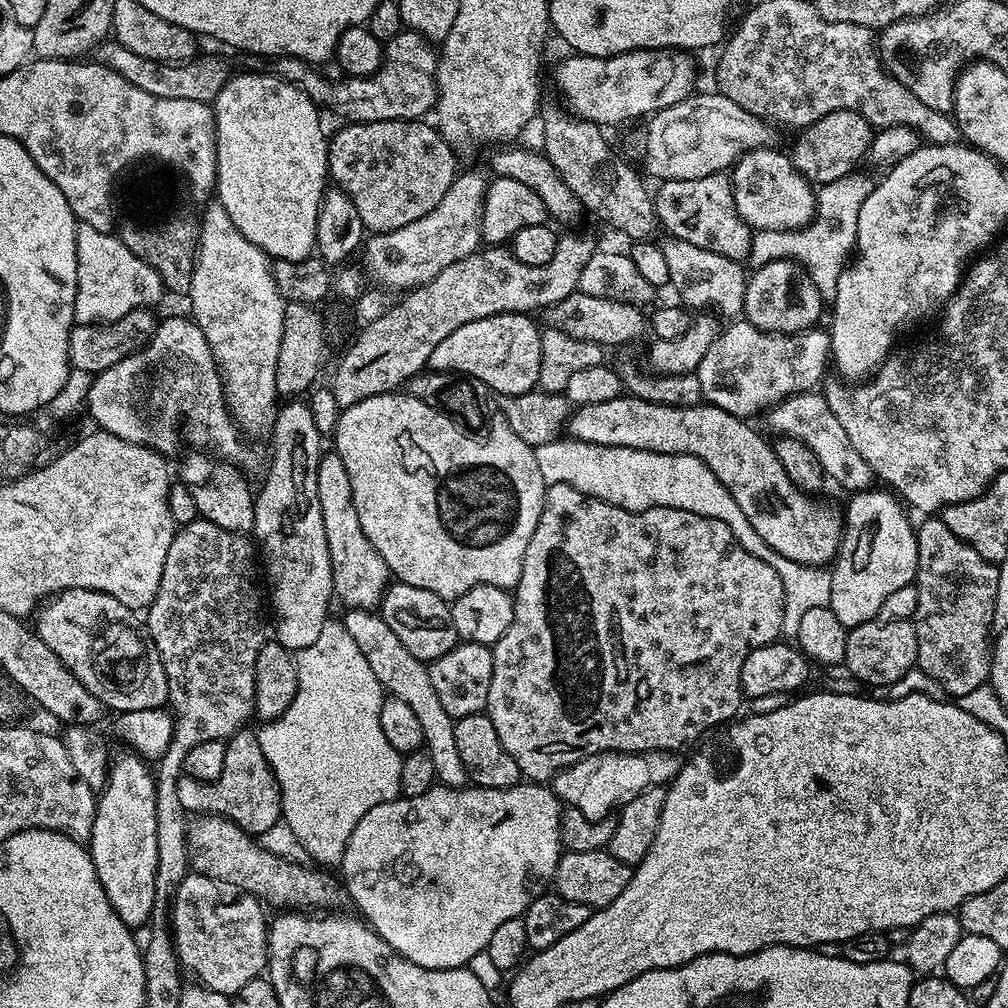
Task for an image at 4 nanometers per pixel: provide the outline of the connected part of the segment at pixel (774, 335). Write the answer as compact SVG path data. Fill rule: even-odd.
M743 318L729 324L732 325L721 331L714 346L706 350L706 358L702 358L694 373L702 382L704 400L715 408L752 418L755 412L763 413L787 396L813 391L825 379L824 367L830 364L832 338L825 329L823 332L823 327L804 332L763 332Z

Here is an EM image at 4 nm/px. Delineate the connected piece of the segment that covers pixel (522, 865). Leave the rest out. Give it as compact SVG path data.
M521 782L509 788L478 788L465 786L462 788L446 788L433 786L426 794L417 796L400 796L390 802L382 802L374 806L374 810L366 810L362 814L362 822L354 826L350 838L346 842L346 850L338 865L346 896L361 908L363 919L380 935L398 955L404 956L423 968L463 968L471 965L476 955L483 953L488 947L494 930L502 926L502 922L510 922L523 917L524 912L534 902L534 898L543 896L549 891L556 878L556 867L562 855L560 843L560 813L562 805L551 787L540 782Z

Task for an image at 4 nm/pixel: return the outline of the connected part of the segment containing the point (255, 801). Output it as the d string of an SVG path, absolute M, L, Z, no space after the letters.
M248 731L235 732L226 742L226 762L222 762L222 774L218 774L218 778L210 784L216 792L206 793L204 800L208 804L220 804L219 811L234 818L242 831L257 834L268 832L276 823L281 823L280 787L274 770L266 762L266 754L262 754L256 732Z

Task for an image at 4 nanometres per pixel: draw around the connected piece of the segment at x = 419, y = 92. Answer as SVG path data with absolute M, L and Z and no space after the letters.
M403 30L384 44L384 60L380 69L369 76L340 78L335 84L319 76L315 67L293 56L282 56L275 61L275 75L281 80L301 88L321 109L329 108L348 122L378 122L379 120L418 120L435 109L436 65L438 52L427 36L411 30Z

